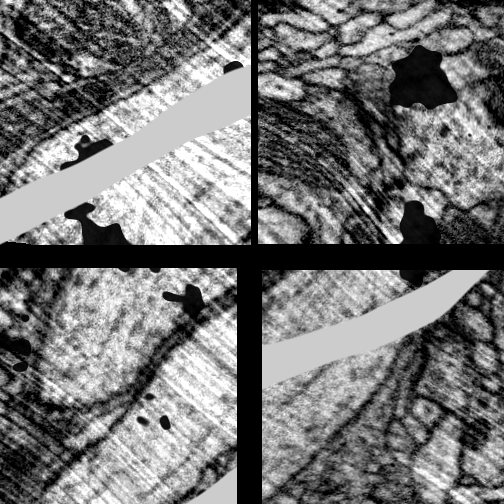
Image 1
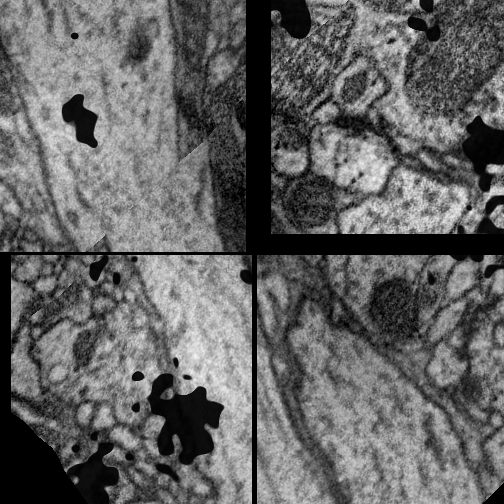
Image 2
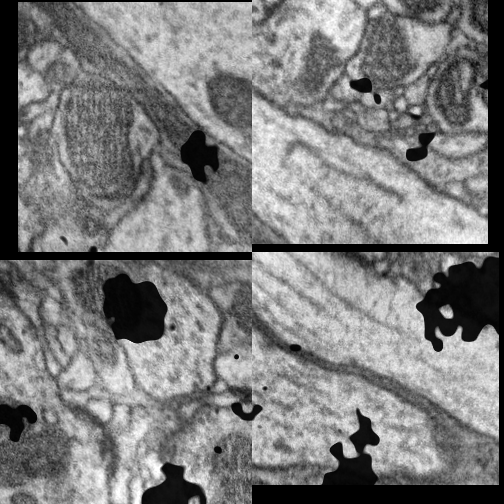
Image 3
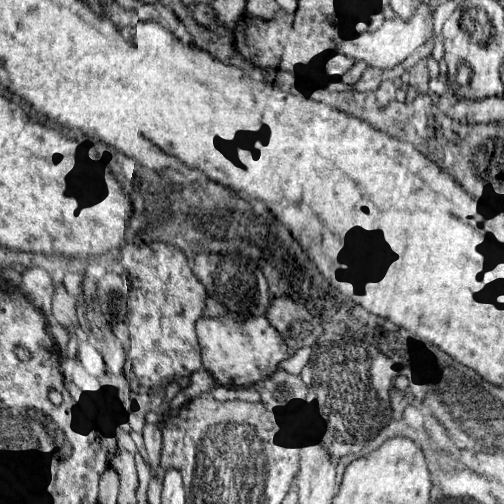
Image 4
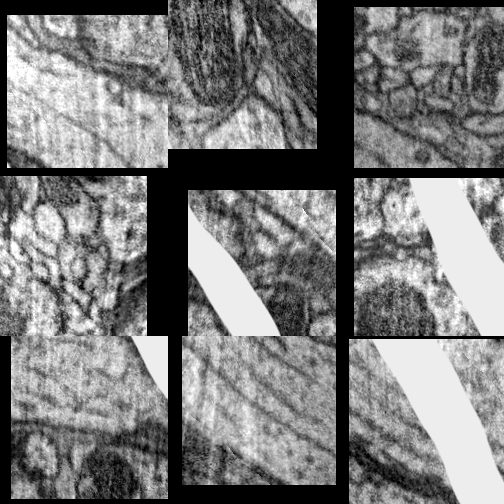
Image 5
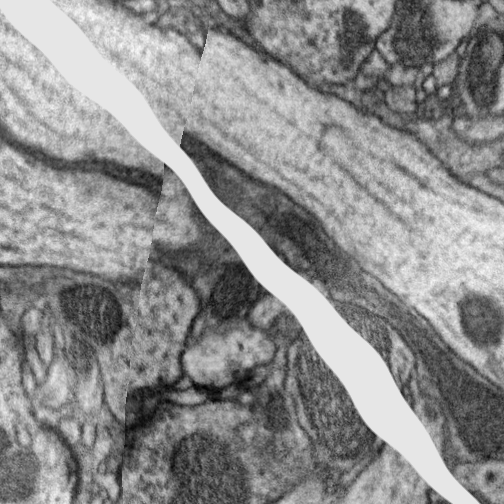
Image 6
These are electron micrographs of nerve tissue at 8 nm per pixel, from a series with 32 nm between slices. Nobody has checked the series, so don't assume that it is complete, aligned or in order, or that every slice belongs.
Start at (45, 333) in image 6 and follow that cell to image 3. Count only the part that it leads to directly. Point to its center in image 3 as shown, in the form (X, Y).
(67, 337)

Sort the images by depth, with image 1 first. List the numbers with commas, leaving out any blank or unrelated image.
1, 4, 5, 2, 6, 3

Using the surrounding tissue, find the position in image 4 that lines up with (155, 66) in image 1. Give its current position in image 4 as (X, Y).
(353, 315)

